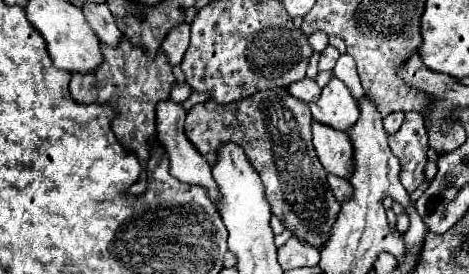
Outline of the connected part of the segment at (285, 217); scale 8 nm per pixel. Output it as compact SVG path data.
M275 88L257 92L241 102L219 104L209 100L193 106L187 112L185 134L209 164L215 164L221 142L233 142L245 148L251 166L265 184L271 212L295 238L323 250L341 208L335 196L331 196L331 188L327 188L327 172L315 154L311 122L313 118L305 102L295 100L285 88Z

